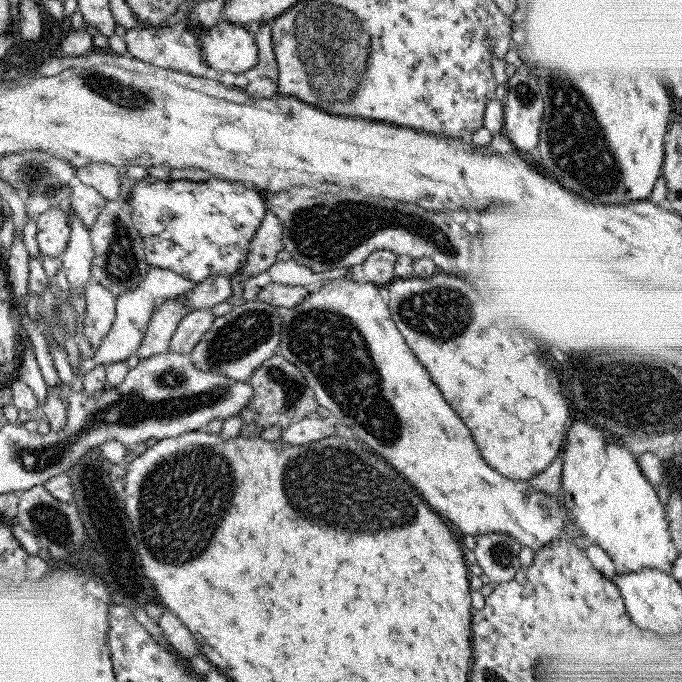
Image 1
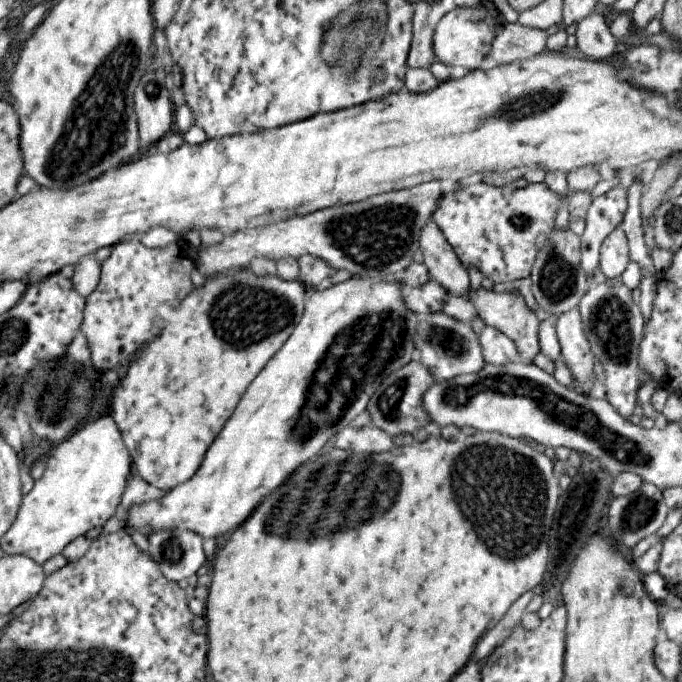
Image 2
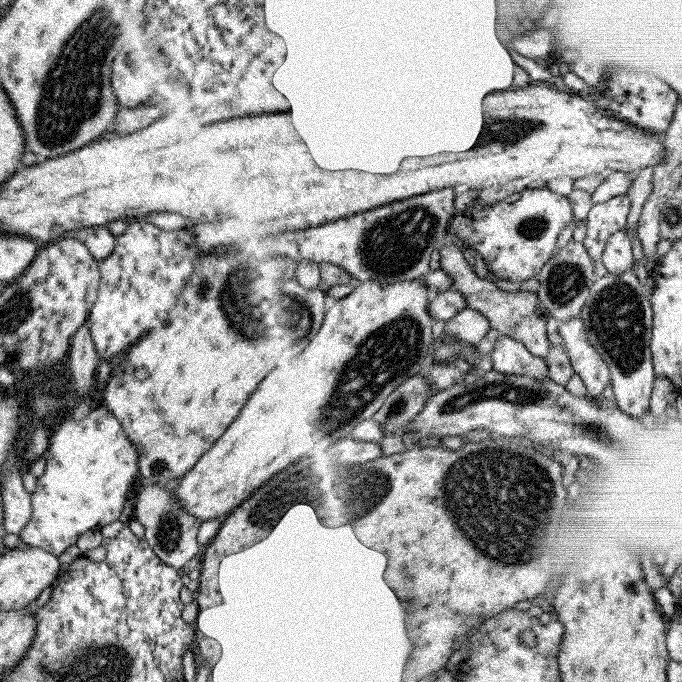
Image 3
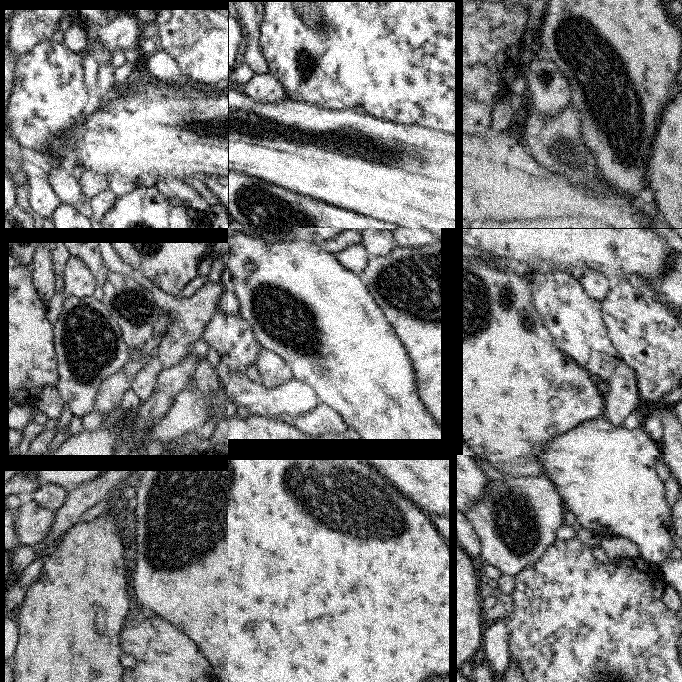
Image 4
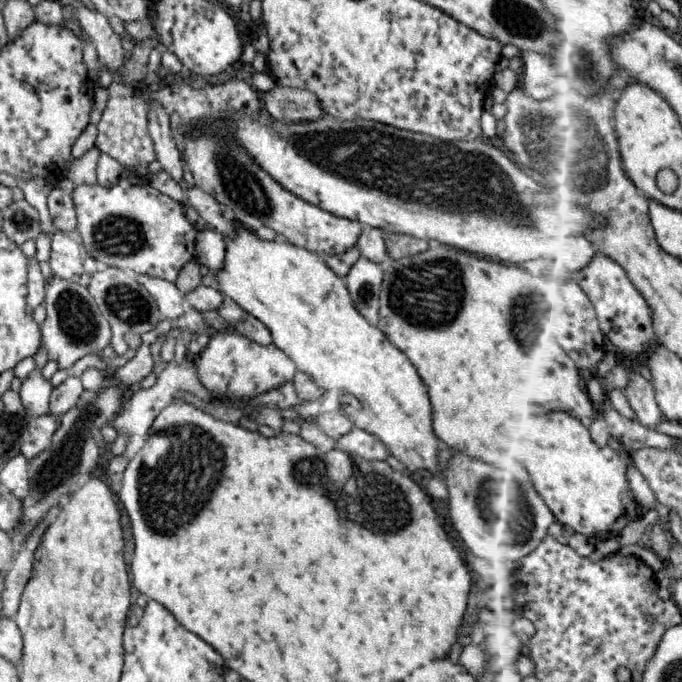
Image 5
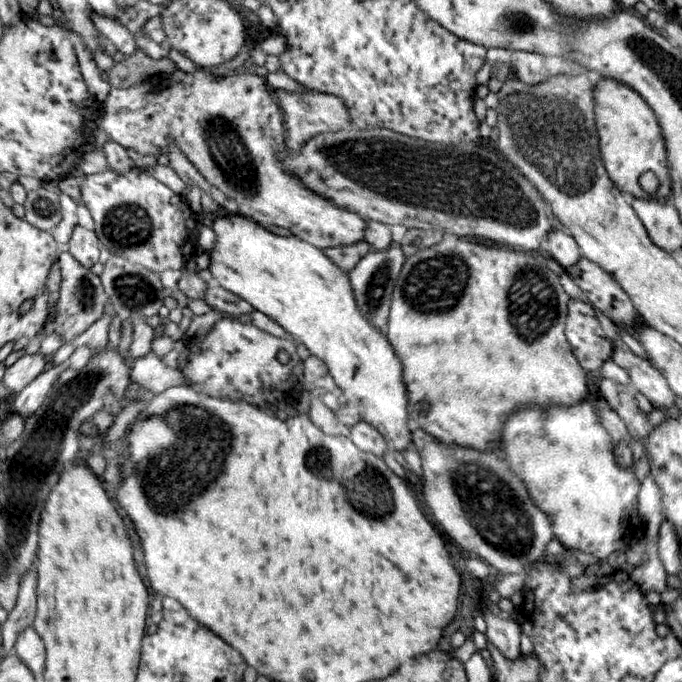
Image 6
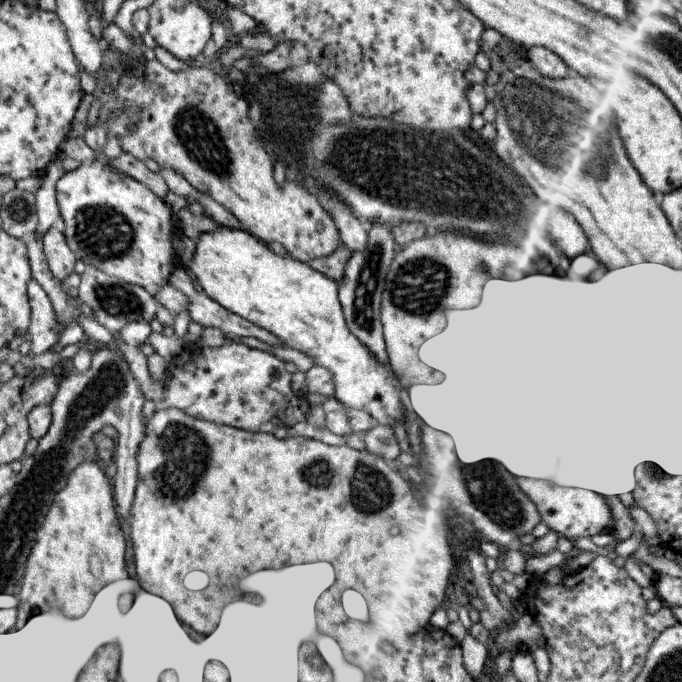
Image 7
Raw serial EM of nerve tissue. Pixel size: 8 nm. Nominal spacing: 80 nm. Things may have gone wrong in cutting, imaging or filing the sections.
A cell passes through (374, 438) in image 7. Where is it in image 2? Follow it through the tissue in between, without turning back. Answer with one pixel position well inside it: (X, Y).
(371, 440)

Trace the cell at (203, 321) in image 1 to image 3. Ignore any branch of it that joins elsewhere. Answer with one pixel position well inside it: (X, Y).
(508, 356)

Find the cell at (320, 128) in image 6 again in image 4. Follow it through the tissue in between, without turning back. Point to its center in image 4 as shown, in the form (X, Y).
(264, 88)

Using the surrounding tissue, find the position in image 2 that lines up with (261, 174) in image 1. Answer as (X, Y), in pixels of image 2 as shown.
(431, 170)

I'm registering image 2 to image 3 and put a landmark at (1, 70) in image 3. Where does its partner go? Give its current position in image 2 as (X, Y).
(23, 92)

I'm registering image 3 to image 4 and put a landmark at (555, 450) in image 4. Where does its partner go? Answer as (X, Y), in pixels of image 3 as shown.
(141, 449)

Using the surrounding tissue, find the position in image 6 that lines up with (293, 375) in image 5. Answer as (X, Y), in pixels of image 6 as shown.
(299, 364)

